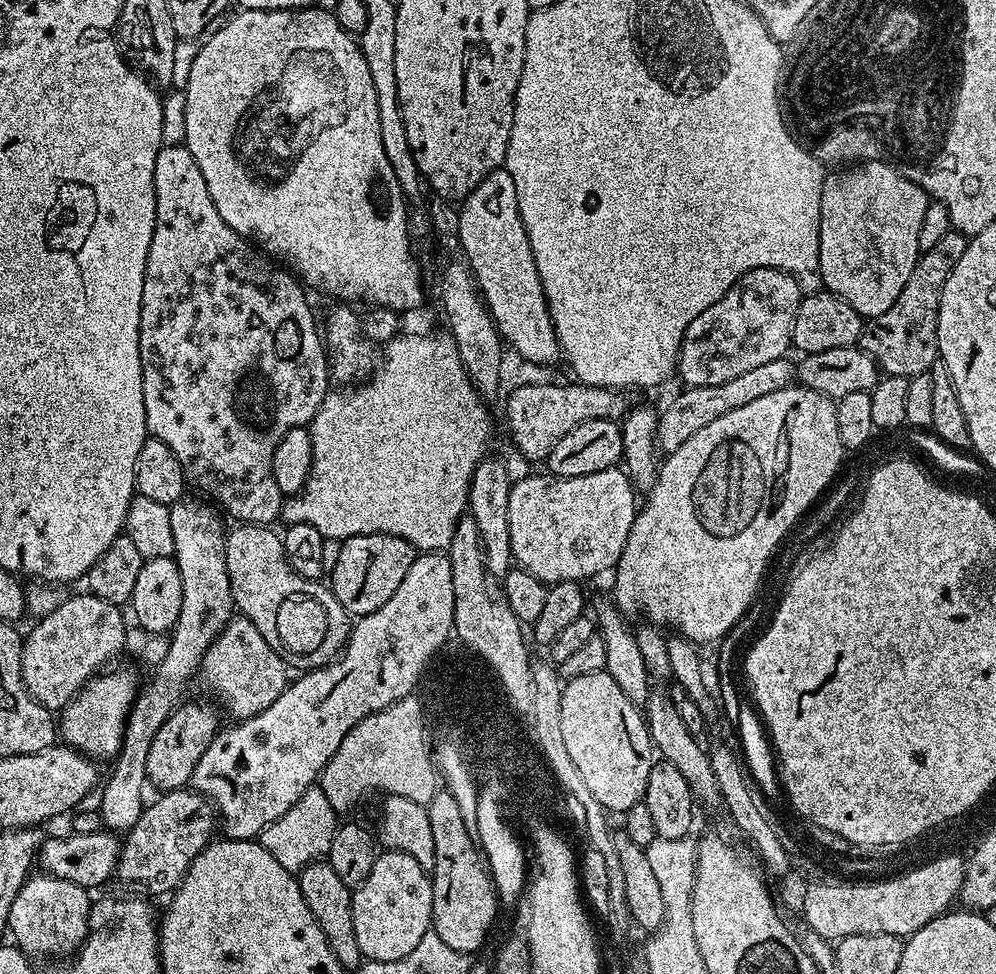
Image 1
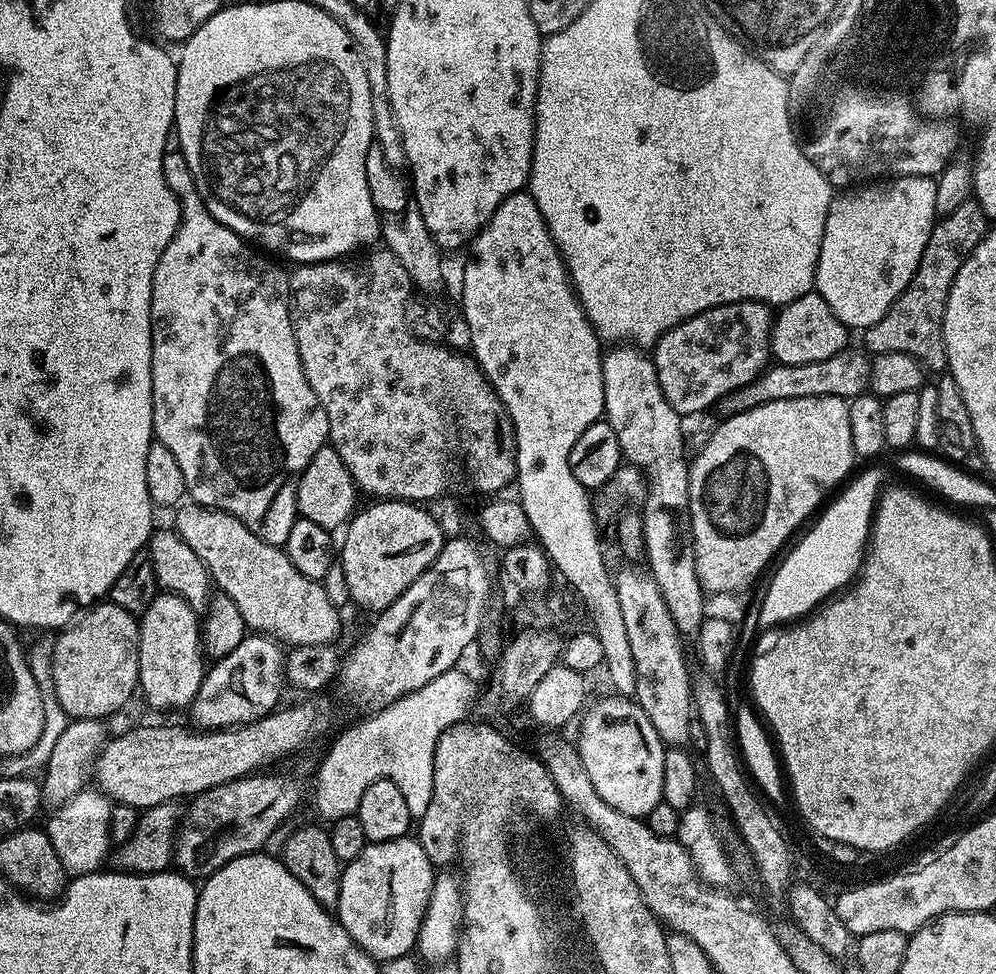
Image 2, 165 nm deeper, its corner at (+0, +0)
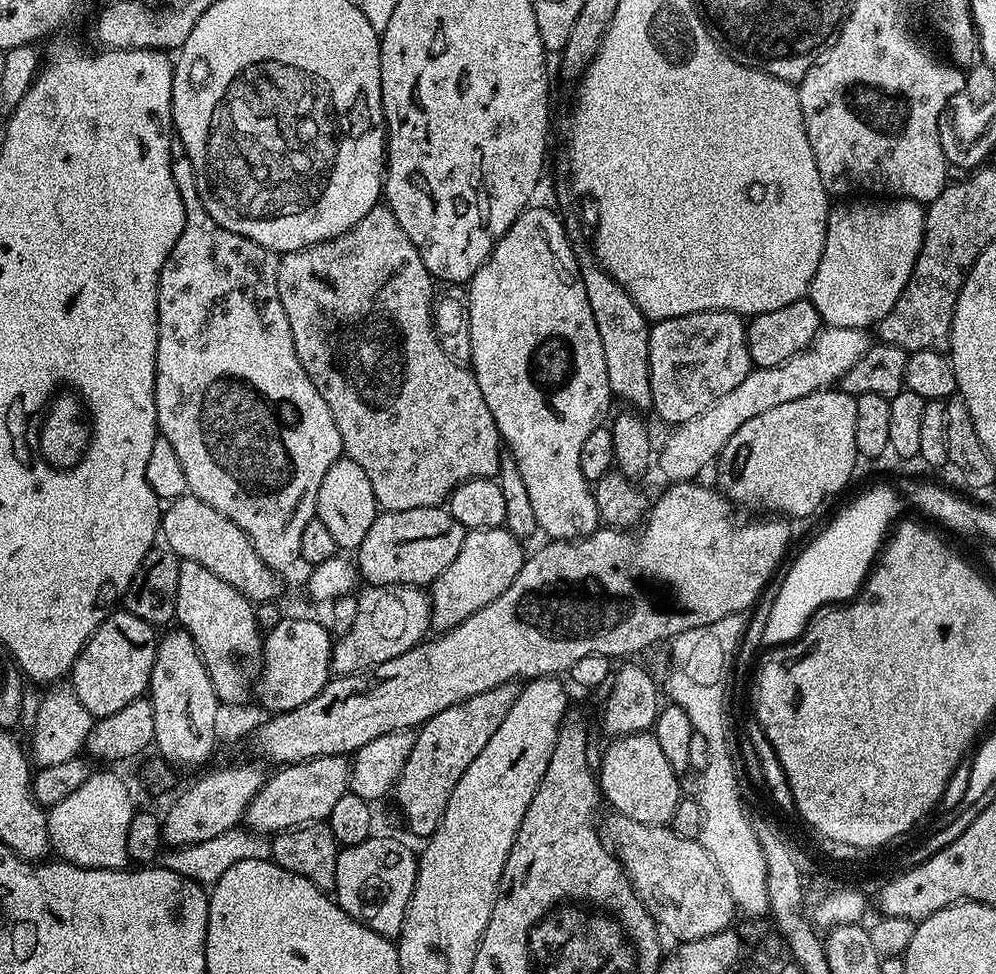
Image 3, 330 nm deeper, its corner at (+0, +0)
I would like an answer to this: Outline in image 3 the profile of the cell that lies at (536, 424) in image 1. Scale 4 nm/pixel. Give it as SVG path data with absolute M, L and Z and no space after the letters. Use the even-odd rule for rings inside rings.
M387 203L375 204L350 230L346 230L338 238L324 240L320 244L309 244L307 248L297 252L285 252L280 256L278 266L278 294L282 298L282 306L286 310L286 318L290 318L290 334L294 334L294 346L310 382L326 398L326 406L330 406L330 414L334 414L334 422L338 426L338 434L342 438L343 455L349 460L358 462L366 478L370 478L370 486L374 489L377 505L385 512L398 510L418 510L419 508L435 508L443 505L461 483L466 480L486 480L495 477L500 457L502 441L500 431L496 429L494 418L490 414L490 406L486 406L486 398L482 398L482 390L478 386L475 375L465 365L456 364L444 353L432 330L432 297L434 295L434 277L428 273L422 262L422 254L406 238L406 230L398 226L398 218L389 210Z

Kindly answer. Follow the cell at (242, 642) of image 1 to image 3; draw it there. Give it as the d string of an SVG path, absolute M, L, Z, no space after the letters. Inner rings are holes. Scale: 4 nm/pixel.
M378 584L365 589L364 593L356 596L358 614L354 626L332 645L332 672L336 676L353 676L356 672L366 672L382 662L390 662L390 658L398 658L398 654L406 654L406 650L419 644L432 628L432 601L423 587L410 584Z

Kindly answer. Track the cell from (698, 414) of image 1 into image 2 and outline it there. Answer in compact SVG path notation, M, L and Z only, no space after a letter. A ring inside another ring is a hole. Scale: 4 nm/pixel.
M845 350L834 354L834 358L822 358L822 362L805 364L773 363L755 376L746 386L734 390L729 396L723 396L718 405L721 417L733 416L735 412L754 410L766 402L778 402L786 398L814 398L815 396L859 396L868 388L868 370L870 360L863 351Z

